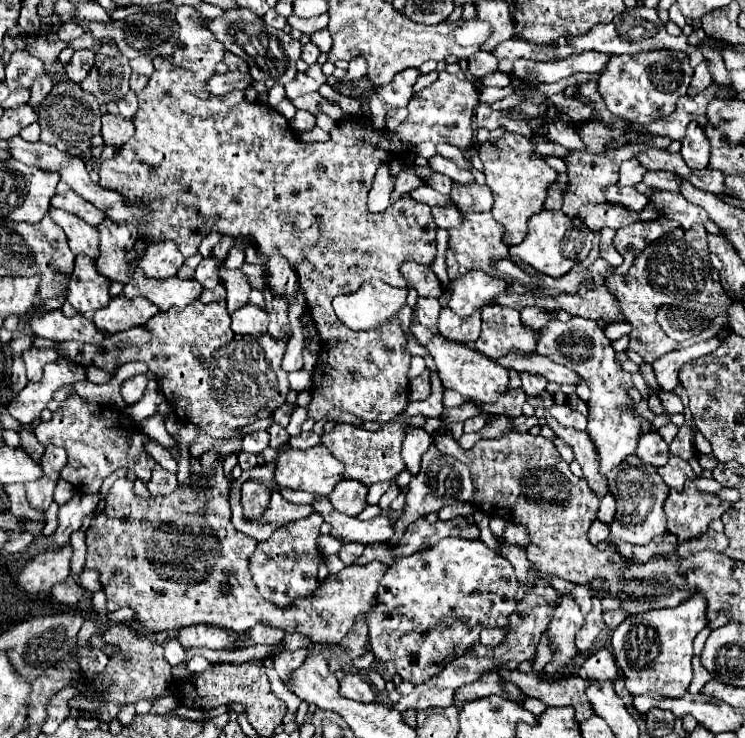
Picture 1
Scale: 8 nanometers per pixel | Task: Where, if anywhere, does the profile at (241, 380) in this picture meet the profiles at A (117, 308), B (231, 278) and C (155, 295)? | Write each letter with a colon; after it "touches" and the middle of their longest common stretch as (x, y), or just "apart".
A: touches (151, 318)
B: touches (226, 307)
C: touches (178, 307)

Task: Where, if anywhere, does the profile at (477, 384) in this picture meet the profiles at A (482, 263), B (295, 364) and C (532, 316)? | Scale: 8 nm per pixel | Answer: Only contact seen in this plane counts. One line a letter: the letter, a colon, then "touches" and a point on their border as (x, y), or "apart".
A: apart
B: apart
C: apart

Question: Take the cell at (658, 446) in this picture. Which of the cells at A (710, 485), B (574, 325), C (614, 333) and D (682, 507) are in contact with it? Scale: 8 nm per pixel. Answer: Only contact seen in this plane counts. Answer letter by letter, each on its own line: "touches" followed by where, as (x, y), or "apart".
A: apart
B: touches (637, 442)
C: apart
D: apart

